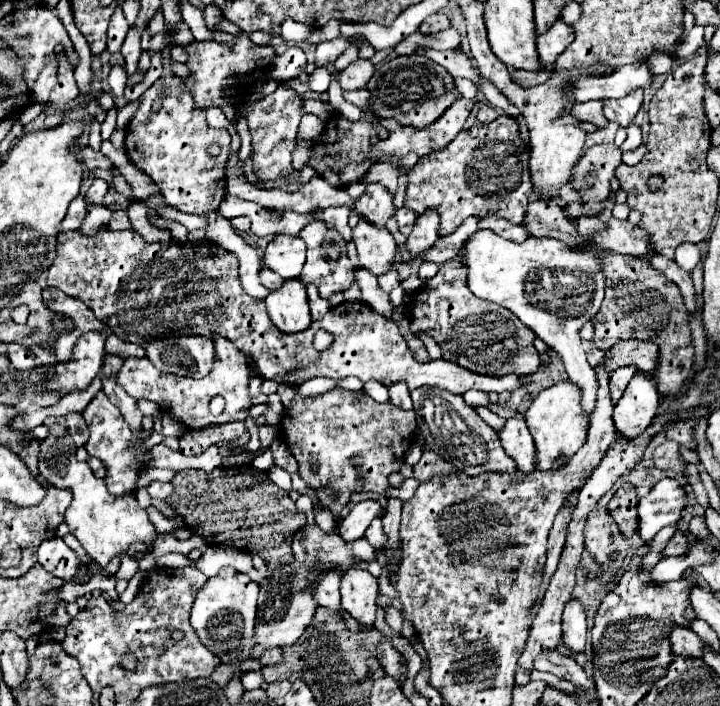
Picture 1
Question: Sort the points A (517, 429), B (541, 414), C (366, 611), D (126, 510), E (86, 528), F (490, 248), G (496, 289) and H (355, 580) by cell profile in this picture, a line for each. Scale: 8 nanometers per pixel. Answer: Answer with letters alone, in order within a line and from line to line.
A
B
C H
D E
F G

